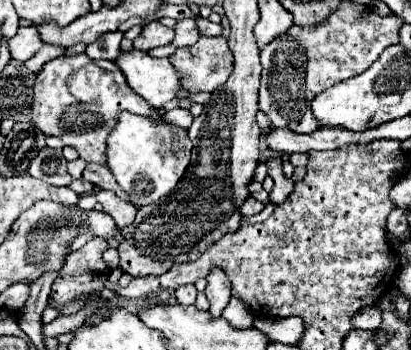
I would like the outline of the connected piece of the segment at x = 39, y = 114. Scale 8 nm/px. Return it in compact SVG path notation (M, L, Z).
M73 55L73 57L57 57L43 65L43 69L37 73L37 79L33 83L33 103L31 103L31 123L47 137L59 137L65 145L77 149L79 157L87 163L105 163L105 141L107 135L113 131L113 125L117 123L119 111L129 113L141 113L141 115L157 115L157 111L147 105L147 101L141 101L137 93L133 93L123 77L123 73L117 69L113 61L93 61L87 55Z

